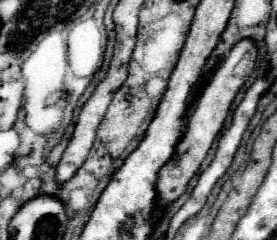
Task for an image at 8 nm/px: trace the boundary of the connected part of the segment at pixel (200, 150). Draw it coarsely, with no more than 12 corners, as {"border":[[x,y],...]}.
{"border":[[239,41],[187,117],[159,169],[159,213],[185,193],[251,75],[257,45]]}

